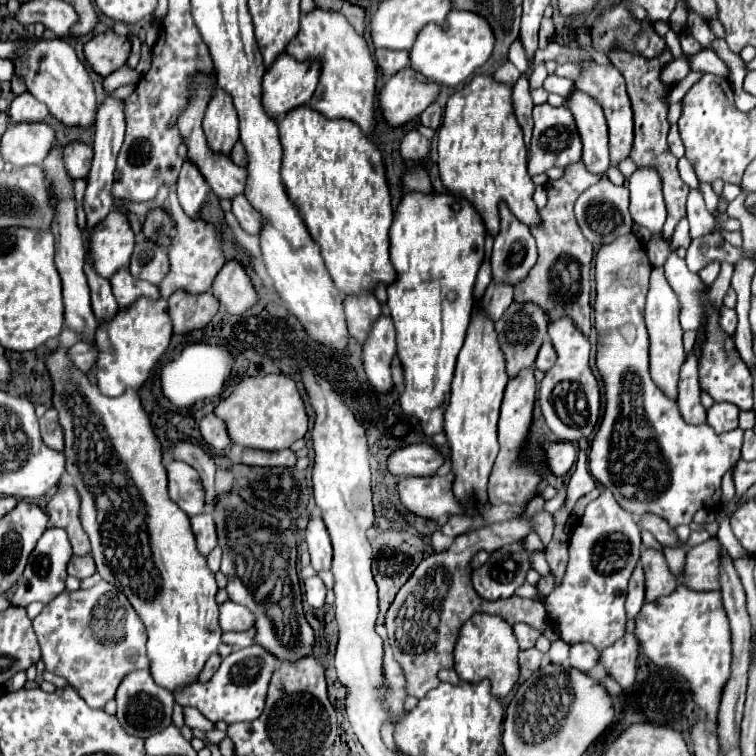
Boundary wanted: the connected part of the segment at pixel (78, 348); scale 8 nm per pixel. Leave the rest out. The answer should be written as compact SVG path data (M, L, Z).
M78 342L78 344L74 344L72 348L68 348L66 354L68 354L70 364L72 364L76 370L88 372L88 370L92 368L92 362L96 362L98 350L96 350L96 346L88 346L86 342Z

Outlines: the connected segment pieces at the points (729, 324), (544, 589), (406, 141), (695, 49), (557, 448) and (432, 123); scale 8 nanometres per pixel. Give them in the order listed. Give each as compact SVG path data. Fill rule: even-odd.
M726 306L720 308L720 328L724 332L728 332L730 336L734 334L734 330L736 330L736 310L730 310Z
M550 572L548 576L540 576L538 584L536 584L536 590L538 590L538 600L544 600L554 588L554 574Z
M410 130L400 144L400 154L404 160L416 160L416 162L424 162L428 158L430 152L430 140L424 138L422 134L418 134L418 130Z
M683 32L680 35L680 44L683 52L688 55L697 54L703 49L699 42L688 32Z
M548 442L546 460L548 460L550 470L556 476L564 476L564 474L568 474L568 470L572 468L572 464L576 460L576 450L570 442Z
M432 102L422 114L420 114L420 120L424 126L430 126L434 130L440 128L440 122L442 122L442 108L438 102Z

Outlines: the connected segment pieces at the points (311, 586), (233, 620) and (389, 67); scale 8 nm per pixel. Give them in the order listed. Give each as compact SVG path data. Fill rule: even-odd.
M312 576L308 580L304 580L304 590L306 590L306 602L312 608L322 608L324 606L324 598L326 598L326 586L318 576Z
M226 600L224 604L220 604L220 628L222 632L244 632L250 630L254 626L254 616L248 608Z
M376 48L376 62L382 68L384 76L392 76L398 70L408 66L408 52L406 50L384 50Z

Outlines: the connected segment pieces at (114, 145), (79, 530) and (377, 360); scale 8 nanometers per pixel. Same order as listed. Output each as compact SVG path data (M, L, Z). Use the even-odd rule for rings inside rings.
M108 96L96 114L94 160L92 160L92 170L88 174L88 188L86 188L86 196L84 196L84 210L86 210L86 218L88 218L88 222L86 222L88 228L98 224L112 210L110 188L112 188L112 178L114 178L114 170L116 170L116 156L118 156L118 150L124 142L124 128L126 128L126 124L124 124L122 100Z
M72 484L58 486L58 492L48 500L46 512L50 518L48 526L64 528L76 554L90 552L90 542L80 522L80 496Z
M388 316L376 318L368 338L362 344L362 360L368 380L378 392L388 392L392 388L390 362L396 354L396 330Z

